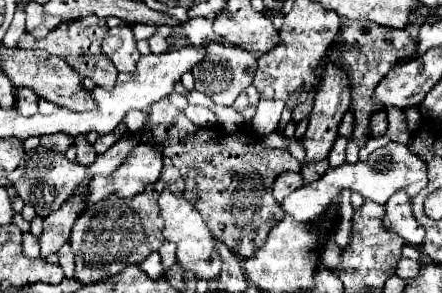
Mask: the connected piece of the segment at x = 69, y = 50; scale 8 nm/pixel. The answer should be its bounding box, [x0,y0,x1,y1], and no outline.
[18,17,116,89]

